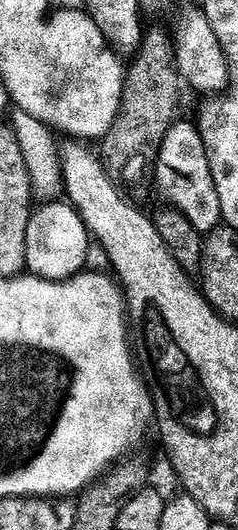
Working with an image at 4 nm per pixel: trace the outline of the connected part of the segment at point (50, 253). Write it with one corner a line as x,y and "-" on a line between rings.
68,203
49,204
46,208
39,208
30,215
27,226
25,267
34,277
48,282
72,280
84,269
81,267
89,256
89,229
81,221
80,213

